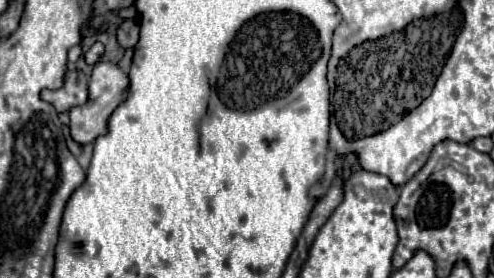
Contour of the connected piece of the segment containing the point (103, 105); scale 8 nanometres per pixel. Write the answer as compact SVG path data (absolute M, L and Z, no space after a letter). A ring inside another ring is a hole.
M99 61L93 67L95 69L93 69L93 75L91 75L91 83L89 83L89 99L87 99L87 103L81 105L81 107L73 107L69 111L71 137L81 145L87 145L87 143L95 141L95 137L107 133L107 119L109 119L111 111L115 111L115 107L123 101L123 91L129 85L129 77L115 63Z

